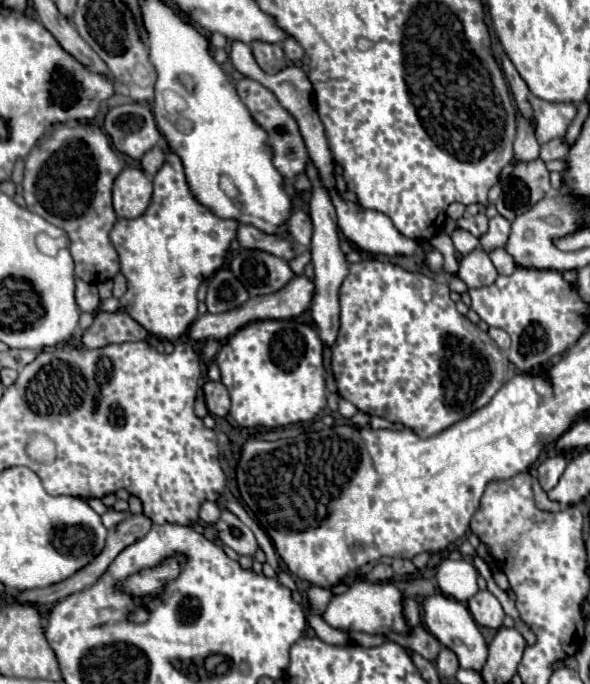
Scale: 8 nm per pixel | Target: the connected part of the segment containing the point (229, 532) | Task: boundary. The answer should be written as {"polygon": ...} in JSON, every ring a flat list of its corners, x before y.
{"polygon":[[222,510,222,516,216,522,216,530,218,530,218,538,222,540,222,544,230,546,240,556,254,558,254,554,258,550,258,542,254,538,252,530,248,526,244,526,232,512]]}

